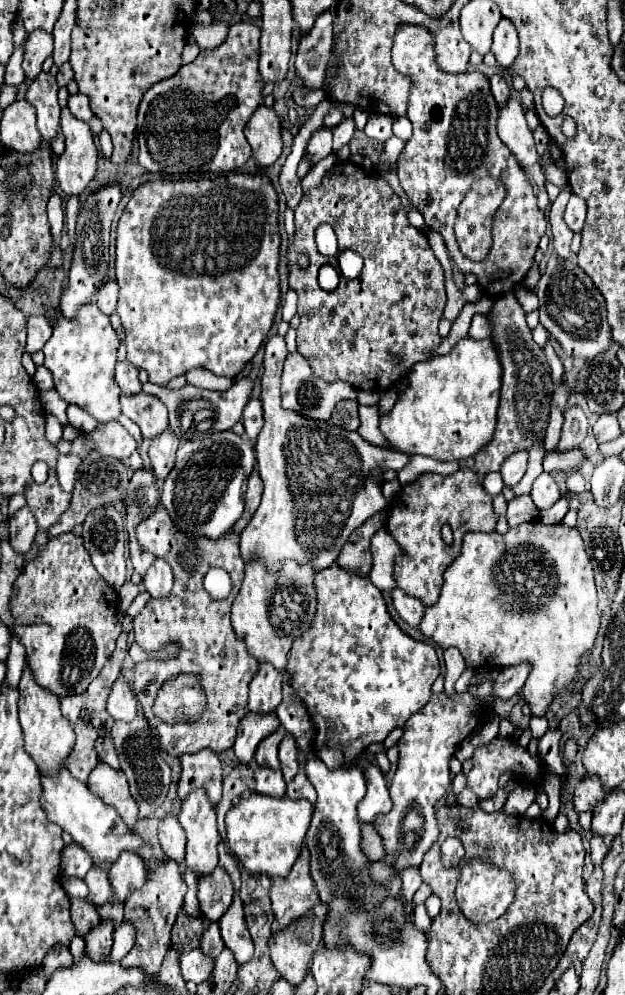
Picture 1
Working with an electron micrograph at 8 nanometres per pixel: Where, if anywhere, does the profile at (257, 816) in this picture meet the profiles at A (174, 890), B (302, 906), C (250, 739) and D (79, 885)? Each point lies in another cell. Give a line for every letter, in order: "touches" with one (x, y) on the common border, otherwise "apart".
A: apart
B: touches (291, 866)
C: apart
D: apart

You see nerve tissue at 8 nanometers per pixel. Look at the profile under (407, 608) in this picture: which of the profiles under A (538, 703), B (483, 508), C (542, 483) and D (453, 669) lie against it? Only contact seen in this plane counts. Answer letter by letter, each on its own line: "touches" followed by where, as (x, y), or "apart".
A: touches (422, 617)
B: touches (412, 596)
C: apart
D: apart

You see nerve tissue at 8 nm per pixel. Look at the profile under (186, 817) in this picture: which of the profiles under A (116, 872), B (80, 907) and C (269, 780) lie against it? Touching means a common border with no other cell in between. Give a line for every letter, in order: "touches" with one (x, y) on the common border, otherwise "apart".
A: apart
B: apart
C: apart

